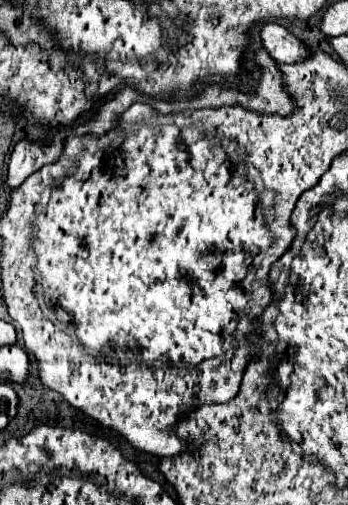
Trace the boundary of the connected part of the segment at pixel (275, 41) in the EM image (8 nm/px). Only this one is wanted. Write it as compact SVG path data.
M273 22L263 24L259 36L261 36L263 48L269 52L269 56L275 62L293 64L293 60L301 60L309 54L309 52L305 52L303 42L299 42L291 32L287 32L279 24L273 24Z

